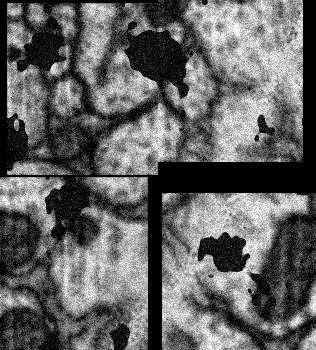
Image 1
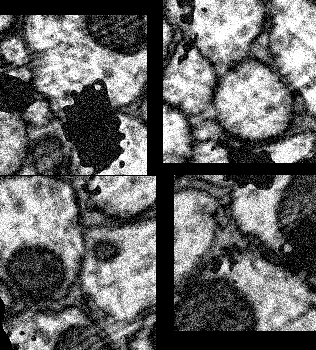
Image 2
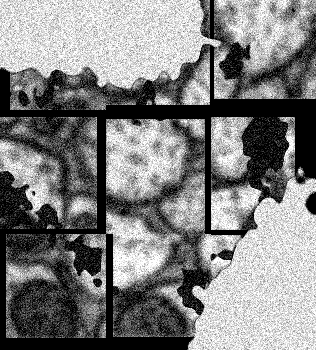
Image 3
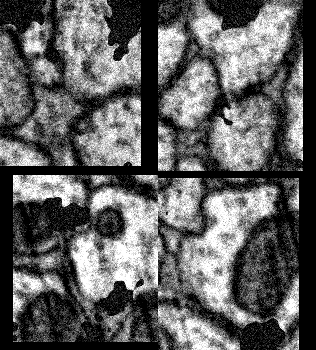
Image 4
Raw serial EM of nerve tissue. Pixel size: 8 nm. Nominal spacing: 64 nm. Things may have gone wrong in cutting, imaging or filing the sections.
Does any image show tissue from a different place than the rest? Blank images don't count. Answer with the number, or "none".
none

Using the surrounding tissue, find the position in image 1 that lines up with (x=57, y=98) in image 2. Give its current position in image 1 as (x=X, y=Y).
(x=93, y=88)

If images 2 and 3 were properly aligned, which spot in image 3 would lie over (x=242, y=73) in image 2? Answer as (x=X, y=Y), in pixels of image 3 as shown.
(x=263, y=89)

